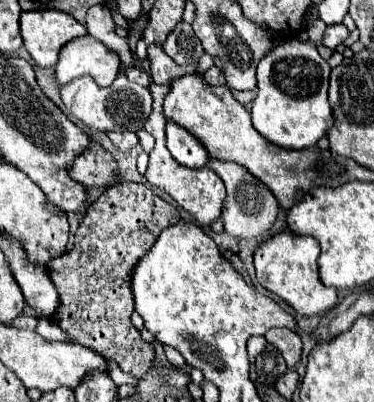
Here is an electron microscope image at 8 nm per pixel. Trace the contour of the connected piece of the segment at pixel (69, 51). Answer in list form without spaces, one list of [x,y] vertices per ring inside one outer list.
[[[86,34],[80,40],[70,40],[60,50],[54,70],[58,86],[70,84],[82,76],[94,78],[98,86],[110,86],[118,76],[120,58],[100,40],[94,40]]]

